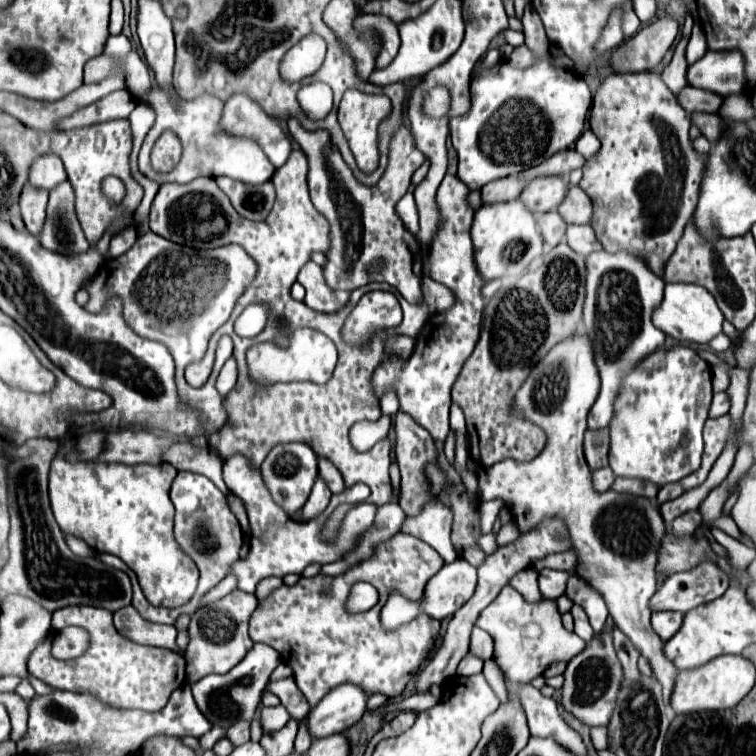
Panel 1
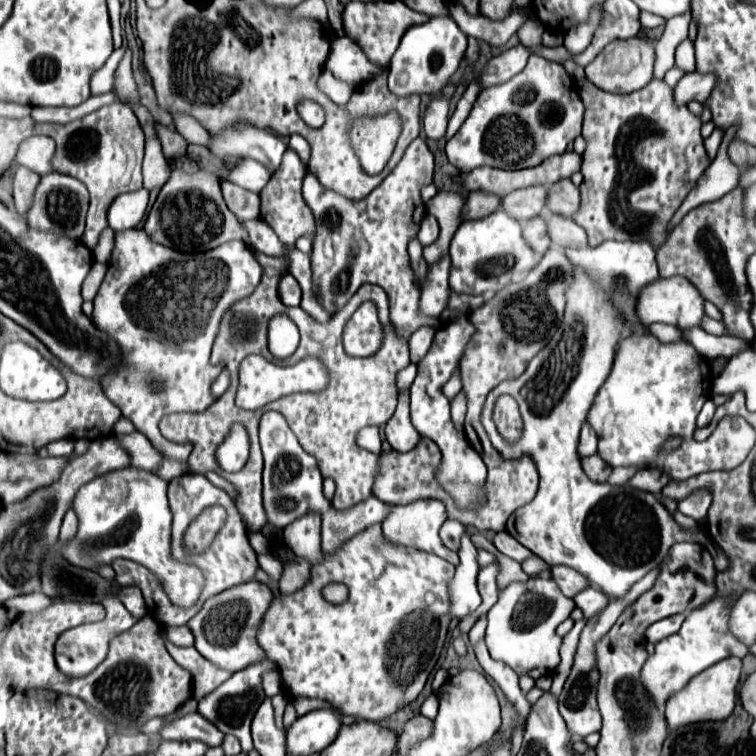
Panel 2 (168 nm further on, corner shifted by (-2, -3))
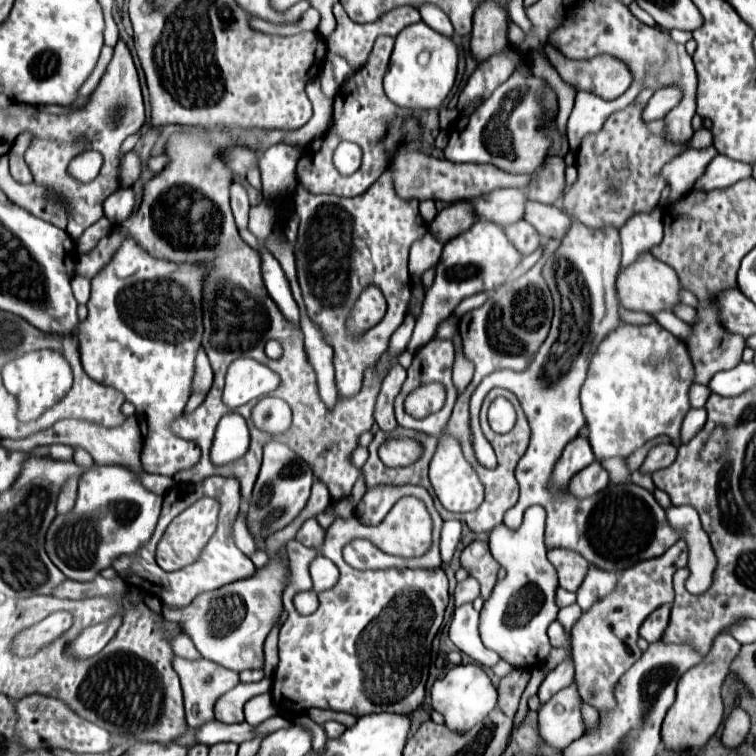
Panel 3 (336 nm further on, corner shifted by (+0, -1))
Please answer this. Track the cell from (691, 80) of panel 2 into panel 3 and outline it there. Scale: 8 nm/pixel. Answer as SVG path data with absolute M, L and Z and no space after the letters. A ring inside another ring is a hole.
M665 87L665 89L655 91L643 109L643 115L641 115L643 121L649 123L649 121L665 117L665 113L669 113L677 105L679 99L681 99L681 91L675 87Z

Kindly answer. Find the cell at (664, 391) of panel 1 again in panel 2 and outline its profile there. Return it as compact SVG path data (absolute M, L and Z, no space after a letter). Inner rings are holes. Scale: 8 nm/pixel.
M631 335L619 343L619 351L615 355L613 369L599 389L595 403L587 415L587 423L599 435L599 455L611 467L651 467L667 473L675 481L683 481L695 477L705 471L715 469L733 469L743 463L751 447L755 445L755 429L743 417L723 417L721 425L713 431L713 435L705 441L695 441L693 433L697 429L697 415L711 395L713 369L711 361L701 357L693 345L685 341L677 343L661 343L655 335ZM673 437L681 439L681 445L673 451L665 451L665 443Z

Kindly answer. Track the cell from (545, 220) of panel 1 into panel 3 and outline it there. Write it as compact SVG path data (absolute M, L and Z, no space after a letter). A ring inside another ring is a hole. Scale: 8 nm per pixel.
M517 221L513 225L507 225L505 233L521 255L531 255L539 247L539 241L541 241L541 237L535 233L535 229L525 221Z

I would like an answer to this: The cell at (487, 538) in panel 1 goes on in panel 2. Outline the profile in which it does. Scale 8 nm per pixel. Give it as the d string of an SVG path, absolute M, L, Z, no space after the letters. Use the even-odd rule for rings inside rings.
M447 519L447 521L443 523L439 535L441 535L443 543L445 543L449 549L457 551L457 549L459 549L459 543L461 543L461 535L463 535L463 525L459 525L459 523L453 521L453 519Z

